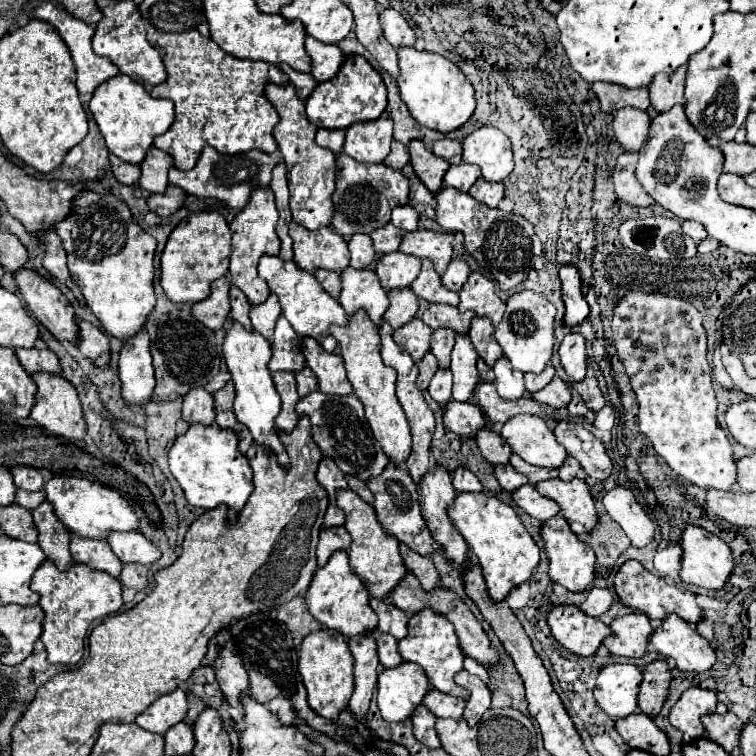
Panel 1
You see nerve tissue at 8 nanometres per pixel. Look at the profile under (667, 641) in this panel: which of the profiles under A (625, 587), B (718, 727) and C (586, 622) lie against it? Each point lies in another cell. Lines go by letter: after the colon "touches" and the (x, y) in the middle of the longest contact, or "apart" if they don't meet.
A: touches (679, 616)
B: apart
C: apart

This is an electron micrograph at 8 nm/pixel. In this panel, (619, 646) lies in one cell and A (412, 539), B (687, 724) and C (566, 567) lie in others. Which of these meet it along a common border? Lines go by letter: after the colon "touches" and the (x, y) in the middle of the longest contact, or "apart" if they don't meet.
A: apart
B: apart
C: apart

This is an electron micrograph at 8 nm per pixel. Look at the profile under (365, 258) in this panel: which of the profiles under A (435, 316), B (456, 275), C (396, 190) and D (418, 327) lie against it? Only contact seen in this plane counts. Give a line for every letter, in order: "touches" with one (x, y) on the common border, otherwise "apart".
A: apart
B: apart
C: touches (360, 233)
D: apart

